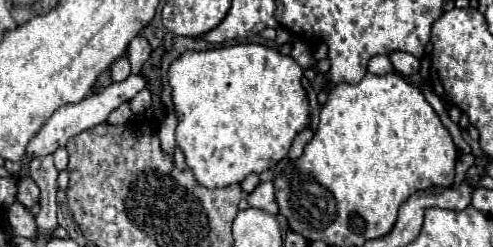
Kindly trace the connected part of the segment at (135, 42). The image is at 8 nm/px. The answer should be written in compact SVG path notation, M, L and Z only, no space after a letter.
M137 36L131 40L129 44L129 50L127 50L127 56L129 56L129 62L131 62L131 72L133 74L139 74L143 64L149 60L149 54L151 54L151 46L147 42L147 38L143 36Z

